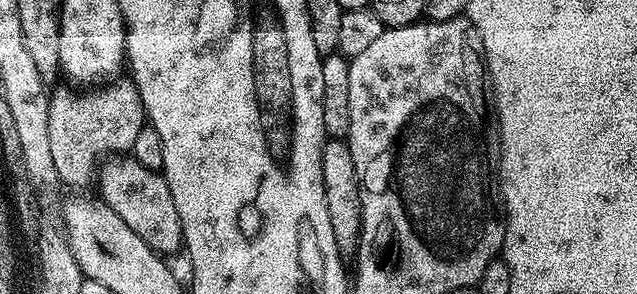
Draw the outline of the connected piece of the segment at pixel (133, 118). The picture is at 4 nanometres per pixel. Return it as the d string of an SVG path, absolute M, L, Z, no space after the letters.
M121 78L114 79L104 86L90 87L93 88L90 92L77 93L69 88L58 87L58 92L54 91L50 95L51 158L55 161L57 180L60 183L85 184L92 176L94 179L102 157L106 154L128 153L139 130L147 126L143 98L139 96L137 85L132 79L119 79Z

